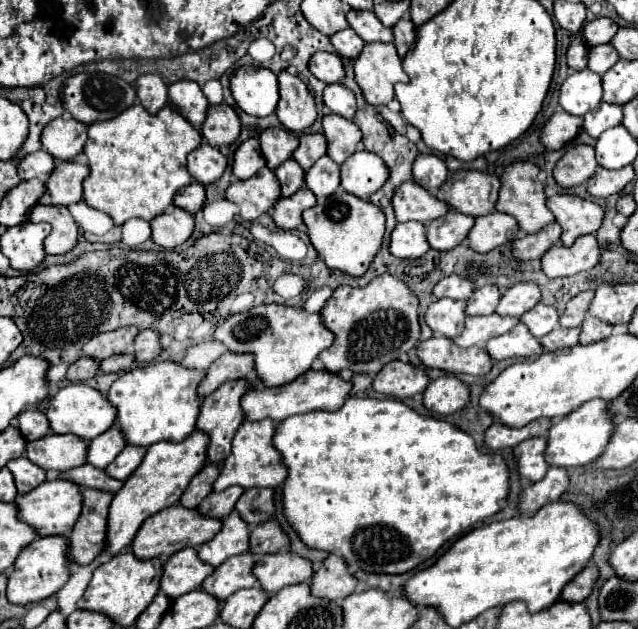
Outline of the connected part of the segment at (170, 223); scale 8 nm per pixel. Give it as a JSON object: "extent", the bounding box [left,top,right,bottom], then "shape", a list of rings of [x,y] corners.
{"extent":[151,206,193,250],"shape":[[[169,206],[169,210],[165,214],[161,214],[159,218],[155,218],[151,222],[151,230],[153,230],[151,240],[157,246],[161,246],[165,250],[173,250],[191,236],[193,216],[189,216],[189,212],[177,208],[177,206]]]}

